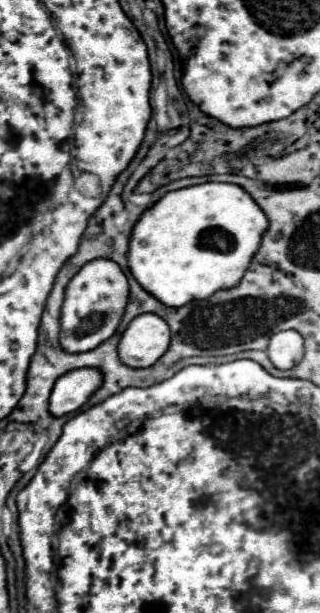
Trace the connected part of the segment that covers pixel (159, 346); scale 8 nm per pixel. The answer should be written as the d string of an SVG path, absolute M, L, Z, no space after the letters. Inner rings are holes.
M156 314L136 316L118 342L118 356L130 368L152 366L170 344L170 328Z

